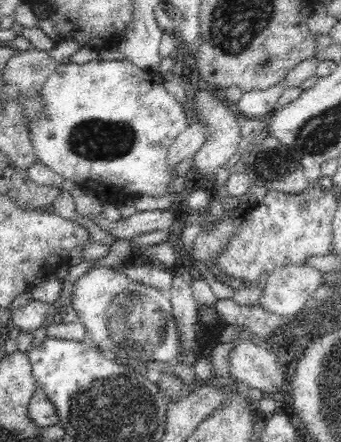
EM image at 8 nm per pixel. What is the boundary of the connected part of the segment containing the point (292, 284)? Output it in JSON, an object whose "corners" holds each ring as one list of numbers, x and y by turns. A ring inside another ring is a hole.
{"corners":[[283,264,271,270,258,307,278,317,294,317,311,300,316,288,325,284,325,274,308,265]]}

